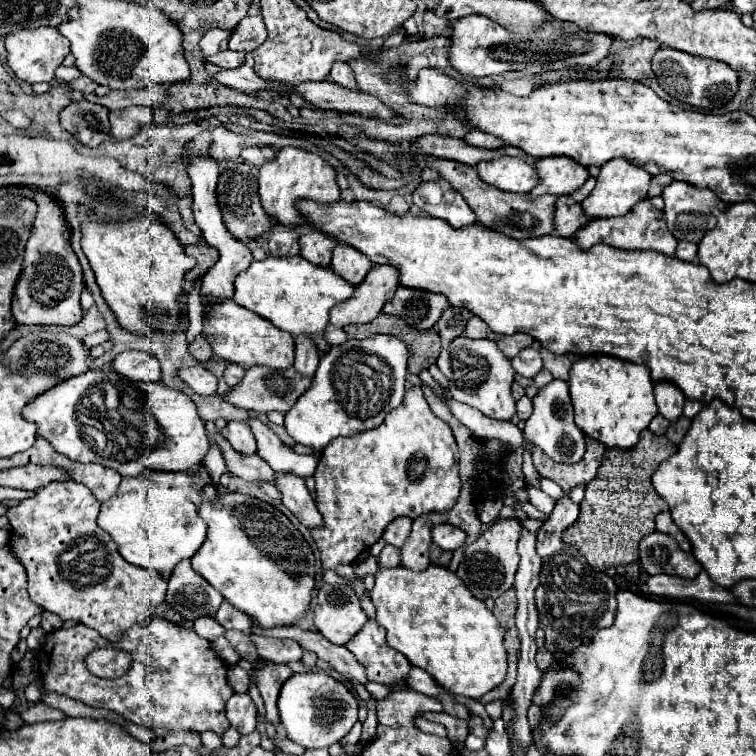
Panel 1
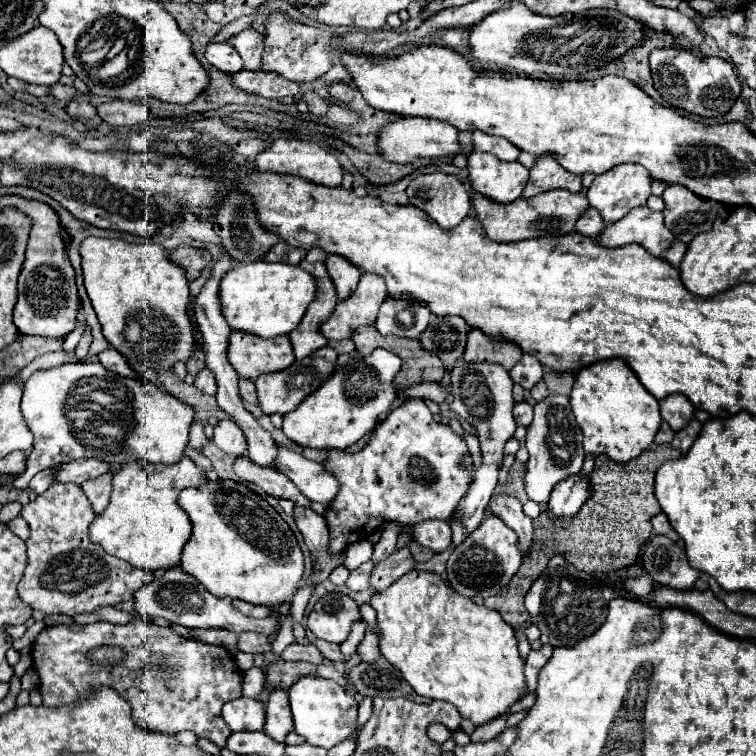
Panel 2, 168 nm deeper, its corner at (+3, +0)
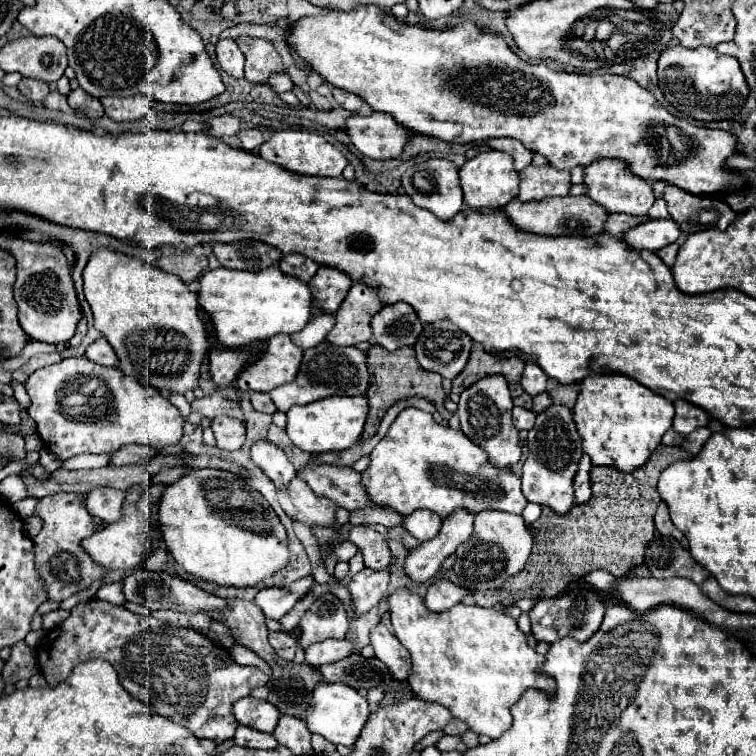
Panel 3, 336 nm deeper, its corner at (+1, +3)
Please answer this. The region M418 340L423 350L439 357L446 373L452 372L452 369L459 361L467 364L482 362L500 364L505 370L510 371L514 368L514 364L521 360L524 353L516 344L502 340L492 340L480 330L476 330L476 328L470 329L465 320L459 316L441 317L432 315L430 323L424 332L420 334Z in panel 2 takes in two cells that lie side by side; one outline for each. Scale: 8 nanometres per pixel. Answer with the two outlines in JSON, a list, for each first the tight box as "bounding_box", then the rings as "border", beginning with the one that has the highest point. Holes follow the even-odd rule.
[{"bounding_box":[418,315,470,373],"border":[[[432,315],[430,323],[418,340],[423,350],[438,356],[446,373],[450,373],[462,361],[469,330],[470,327],[459,316]]]},{"bounding_box":[462,328,523,371],"border":[[[473,328],[468,332],[462,361],[467,364],[482,362],[500,364],[505,370],[510,371],[514,368],[514,364],[521,360],[523,353],[516,344],[492,340],[480,330]]]}]

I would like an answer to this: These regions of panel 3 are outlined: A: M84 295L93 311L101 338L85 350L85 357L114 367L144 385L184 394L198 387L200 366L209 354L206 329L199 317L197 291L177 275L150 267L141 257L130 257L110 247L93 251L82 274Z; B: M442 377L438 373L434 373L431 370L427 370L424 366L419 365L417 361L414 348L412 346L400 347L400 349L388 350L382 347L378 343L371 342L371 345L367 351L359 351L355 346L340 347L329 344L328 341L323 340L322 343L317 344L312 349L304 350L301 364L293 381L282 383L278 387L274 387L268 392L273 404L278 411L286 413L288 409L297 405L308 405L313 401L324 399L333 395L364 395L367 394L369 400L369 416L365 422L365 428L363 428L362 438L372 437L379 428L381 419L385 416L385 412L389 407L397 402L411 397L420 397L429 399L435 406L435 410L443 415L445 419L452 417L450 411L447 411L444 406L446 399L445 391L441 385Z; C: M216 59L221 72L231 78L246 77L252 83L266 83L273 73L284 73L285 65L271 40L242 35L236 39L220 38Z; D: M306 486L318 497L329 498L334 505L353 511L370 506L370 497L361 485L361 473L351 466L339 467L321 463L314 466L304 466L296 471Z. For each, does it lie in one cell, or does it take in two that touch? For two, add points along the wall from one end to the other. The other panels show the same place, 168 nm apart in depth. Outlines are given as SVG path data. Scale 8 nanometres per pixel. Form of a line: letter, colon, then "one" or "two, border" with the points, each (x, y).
A: two, border (102, 336), (113, 349), (118, 359), (118, 367)
B: two, border (364, 351), (366, 371), (369, 376), (366, 393)
C: two, border (234, 39), (244, 58), (244, 75)
D: one

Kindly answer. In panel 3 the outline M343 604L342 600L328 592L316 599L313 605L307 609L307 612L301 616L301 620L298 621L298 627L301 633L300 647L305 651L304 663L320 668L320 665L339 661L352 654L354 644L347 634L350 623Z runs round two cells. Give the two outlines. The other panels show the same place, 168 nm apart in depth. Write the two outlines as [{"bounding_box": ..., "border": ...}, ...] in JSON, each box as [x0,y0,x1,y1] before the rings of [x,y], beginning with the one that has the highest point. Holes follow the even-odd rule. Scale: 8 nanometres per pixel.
[{"bounding_box":[298,592,350,649],"border":[[[329,592],[315,600],[298,621],[302,649],[325,639],[348,637],[350,623],[343,604],[342,600]]]},{"bounding_box":[304,637,353,668],"border":[[[349,637],[341,640],[325,639],[325,641],[318,641],[306,646],[304,663],[320,668],[320,665],[339,661],[352,654],[353,645],[353,640]]]}]

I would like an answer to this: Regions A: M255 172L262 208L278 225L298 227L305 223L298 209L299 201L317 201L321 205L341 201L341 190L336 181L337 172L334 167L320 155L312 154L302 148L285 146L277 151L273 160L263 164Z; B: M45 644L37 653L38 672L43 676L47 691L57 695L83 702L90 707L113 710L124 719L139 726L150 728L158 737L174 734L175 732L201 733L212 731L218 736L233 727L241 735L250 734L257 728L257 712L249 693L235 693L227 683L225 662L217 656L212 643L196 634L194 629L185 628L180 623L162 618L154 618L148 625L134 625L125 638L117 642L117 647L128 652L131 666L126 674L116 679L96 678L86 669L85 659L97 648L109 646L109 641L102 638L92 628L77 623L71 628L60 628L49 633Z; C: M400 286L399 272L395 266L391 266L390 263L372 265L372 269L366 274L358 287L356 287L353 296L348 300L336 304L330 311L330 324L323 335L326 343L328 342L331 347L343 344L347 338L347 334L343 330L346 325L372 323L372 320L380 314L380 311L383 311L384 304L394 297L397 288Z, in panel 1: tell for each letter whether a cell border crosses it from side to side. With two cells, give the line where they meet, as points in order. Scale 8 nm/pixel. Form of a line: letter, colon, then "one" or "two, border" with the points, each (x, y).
A: one
B: two, border (235, 693), (225, 702), (224, 706), (225, 716), (231, 726)
C: one

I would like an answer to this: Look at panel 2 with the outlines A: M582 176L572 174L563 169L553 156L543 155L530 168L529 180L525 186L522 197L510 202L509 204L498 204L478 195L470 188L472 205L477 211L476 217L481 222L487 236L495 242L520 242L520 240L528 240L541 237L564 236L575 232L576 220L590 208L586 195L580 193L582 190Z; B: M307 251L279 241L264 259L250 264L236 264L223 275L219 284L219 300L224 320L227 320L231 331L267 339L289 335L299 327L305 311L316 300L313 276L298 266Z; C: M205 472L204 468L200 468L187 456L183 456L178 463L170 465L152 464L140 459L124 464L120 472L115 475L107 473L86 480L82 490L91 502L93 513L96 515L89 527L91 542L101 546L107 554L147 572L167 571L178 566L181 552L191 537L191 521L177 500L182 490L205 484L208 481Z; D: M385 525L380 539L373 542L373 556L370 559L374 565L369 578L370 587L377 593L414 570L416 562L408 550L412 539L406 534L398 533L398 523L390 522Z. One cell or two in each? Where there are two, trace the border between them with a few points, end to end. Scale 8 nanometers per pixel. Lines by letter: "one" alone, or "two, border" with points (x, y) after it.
A: two, border (579, 193), (572, 193), (565, 189), (550, 189), (531, 197), (521, 197)
B: two, border (264, 258), (266, 261), (282, 261), (297, 266)
C: two, border (113, 475), (111, 478), (112, 488), (109, 502), (104, 510), (96, 516)
D: two, border (400, 535), (396, 540), (394, 550), (385, 559), (374, 565)

